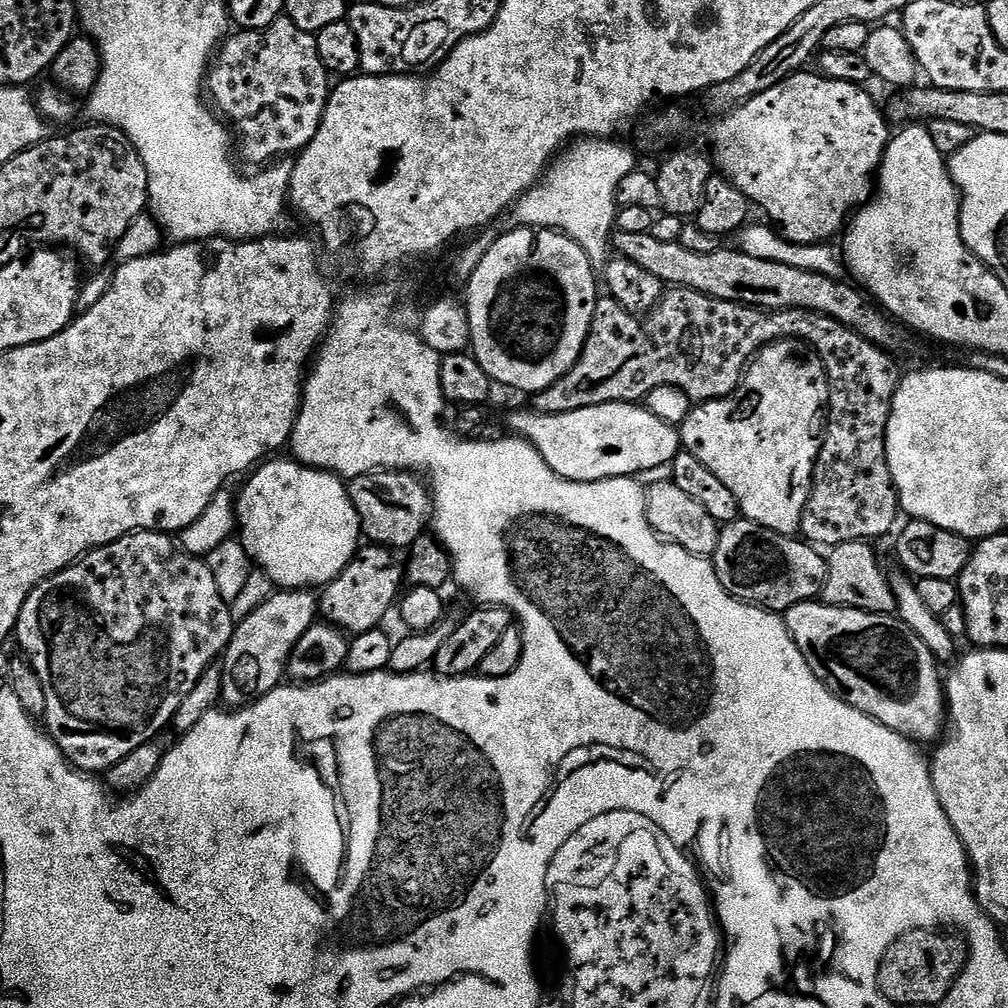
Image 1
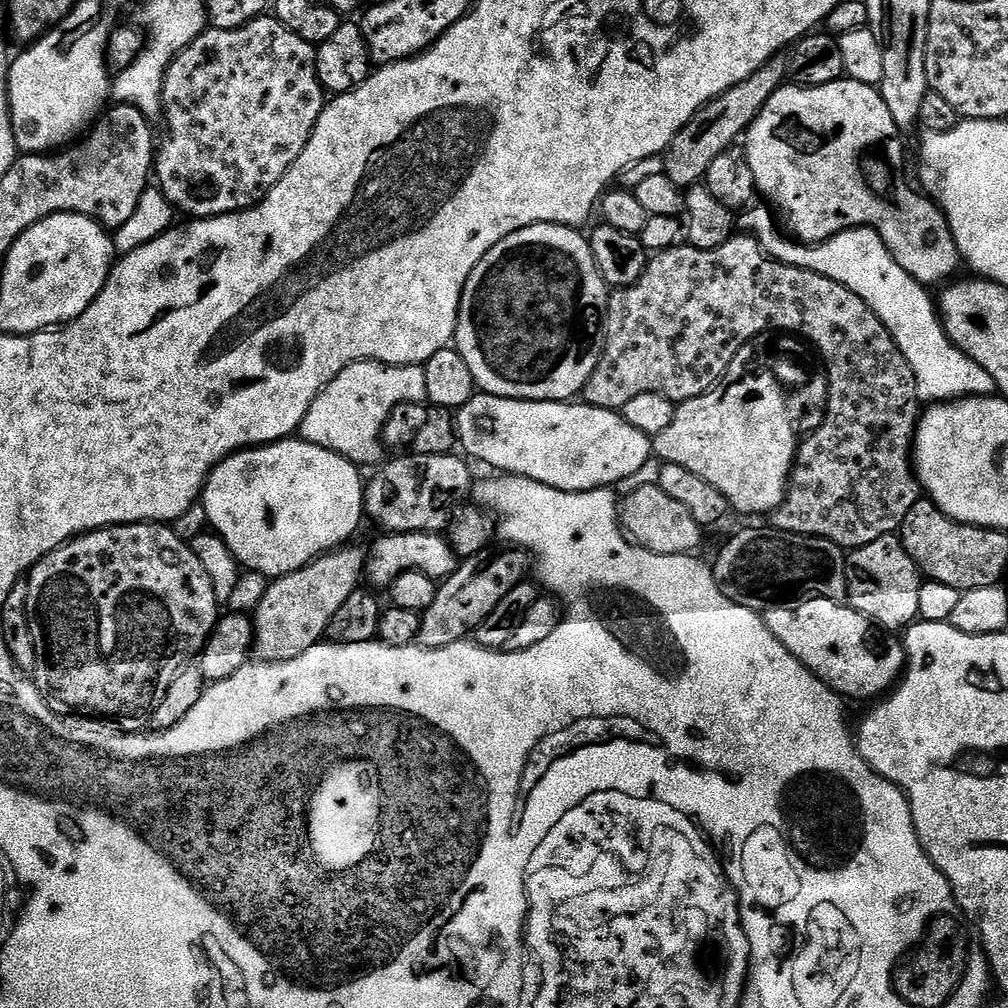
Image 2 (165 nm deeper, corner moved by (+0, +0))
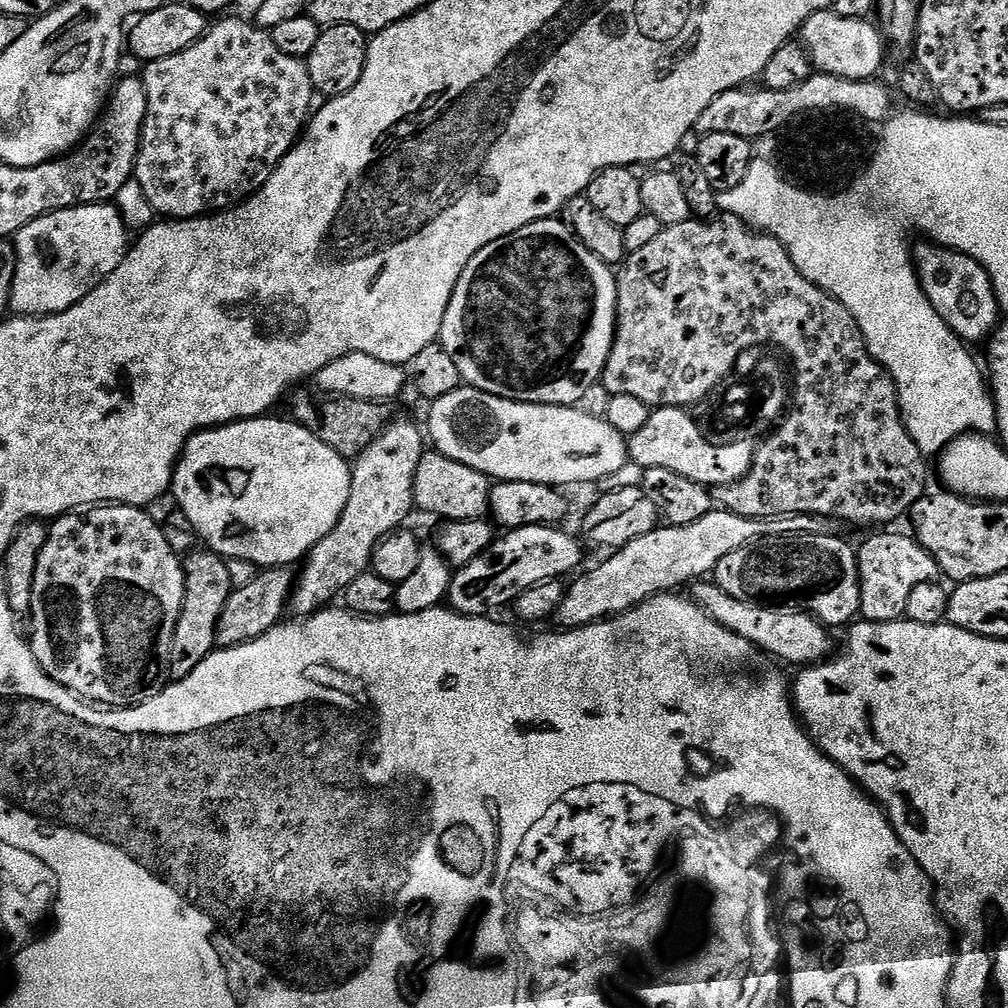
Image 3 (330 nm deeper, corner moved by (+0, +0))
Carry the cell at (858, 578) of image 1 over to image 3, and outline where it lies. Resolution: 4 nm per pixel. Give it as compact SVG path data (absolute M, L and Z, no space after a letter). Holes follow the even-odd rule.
M880 530L864 545L859 545L856 553L858 574L860 575L860 616L869 624L885 624L905 619L906 602L914 586L922 582L933 582L941 575L941 570L930 558L930 554L916 540L915 535L903 536L896 530Z

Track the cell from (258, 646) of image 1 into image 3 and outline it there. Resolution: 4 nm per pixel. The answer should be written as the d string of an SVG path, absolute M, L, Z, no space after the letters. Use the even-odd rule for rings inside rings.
M393 419L366 450L362 450L351 465L350 498L342 518L313 546L303 561L298 579L291 591L290 608L300 618L331 605L363 572L369 571L372 556L384 539L401 527L400 524L414 512L414 478L418 462L426 451L426 436L412 420Z

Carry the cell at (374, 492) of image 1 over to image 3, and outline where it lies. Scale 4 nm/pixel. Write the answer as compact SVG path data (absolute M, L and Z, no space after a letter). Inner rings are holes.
M435 450L425 451L424 457L418 462L418 470L414 478L414 504L417 509L429 512L432 516L441 516L441 521L453 520L482 520L489 515L490 490L492 484L489 477L478 470L466 466L462 462L454 462L454 458L446 458Z

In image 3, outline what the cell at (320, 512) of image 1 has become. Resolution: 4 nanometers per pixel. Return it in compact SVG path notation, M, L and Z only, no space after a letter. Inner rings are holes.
M275 415L257 416L255 420L235 420L233 424L222 424L218 428L205 428L193 434L186 442L182 450L180 460L176 463L176 469L172 475L171 495L176 497L177 509L181 510L190 518L194 533L199 539L205 540L207 547L211 551L228 560L245 560L254 562L257 569L283 568L292 566L297 562L303 561L311 552L313 546L322 542L330 530L342 518L342 510L346 510L346 498L350 498L350 482L352 481L352 469L349 461L338 454L338 450L330 450L322 438L318 438L308 428L303 428L291 418L285 420L275 420Z

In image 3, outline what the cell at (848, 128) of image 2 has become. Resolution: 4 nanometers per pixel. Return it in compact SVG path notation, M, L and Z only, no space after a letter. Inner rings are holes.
M920 242L914 248L914 272L918 277L918 288L924 291L928 299L927 307L935 312L936 319L947 331L951 332L957 341L965 345L983 345L996 331L996 325L1002 319L1002 309L996 291L992 285L990 274L977 262L973 256L967 256L964 252L958 252L954 248L945 248L935 242Z

